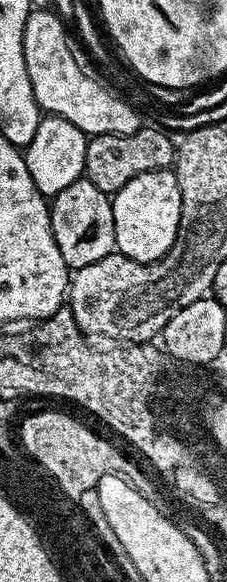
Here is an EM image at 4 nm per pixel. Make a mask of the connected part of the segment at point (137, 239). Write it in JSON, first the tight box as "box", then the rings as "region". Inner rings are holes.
{"box":[111,168,183,264],"region":[[[158,168],[145,174],[137,174],[133,182],[125,182],[125,186],[114,193],[111,205],[115,247],[123,256],[148,264],[162,258],[173,246],[179,229],[183,199],[171,168]]]}

